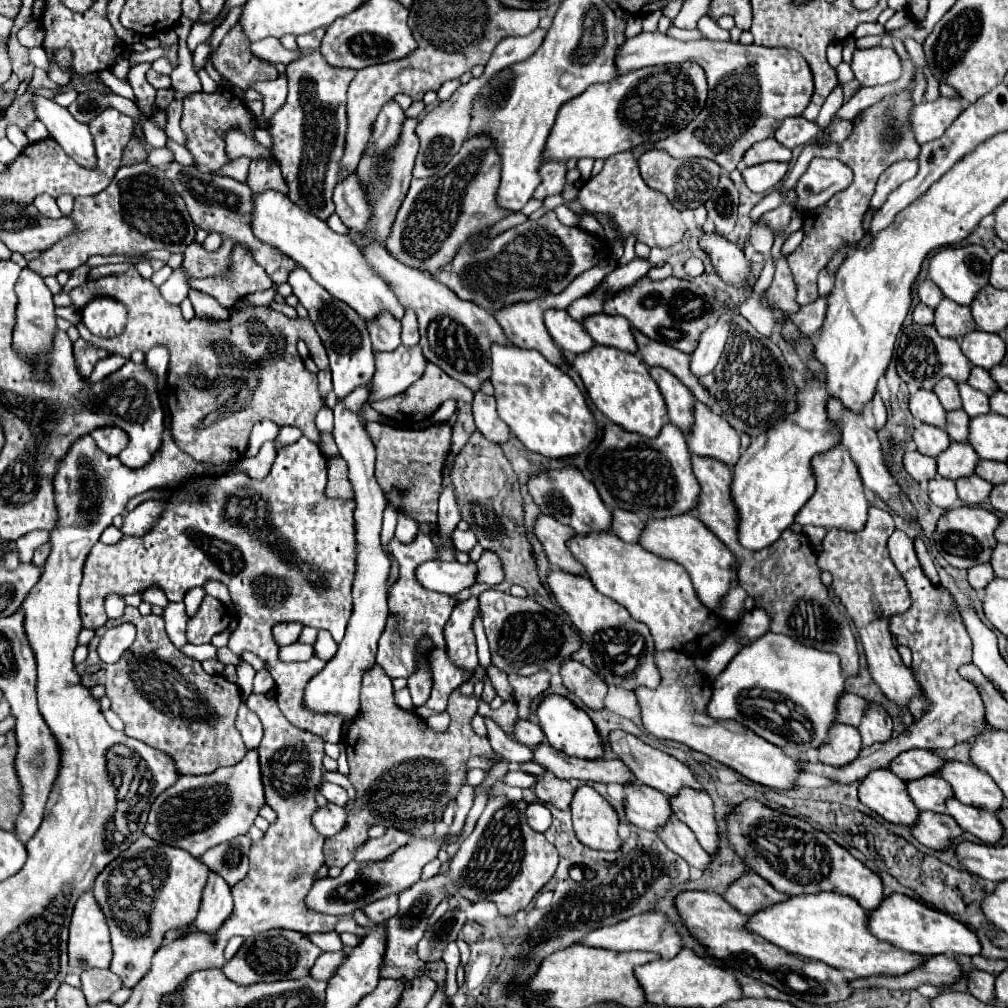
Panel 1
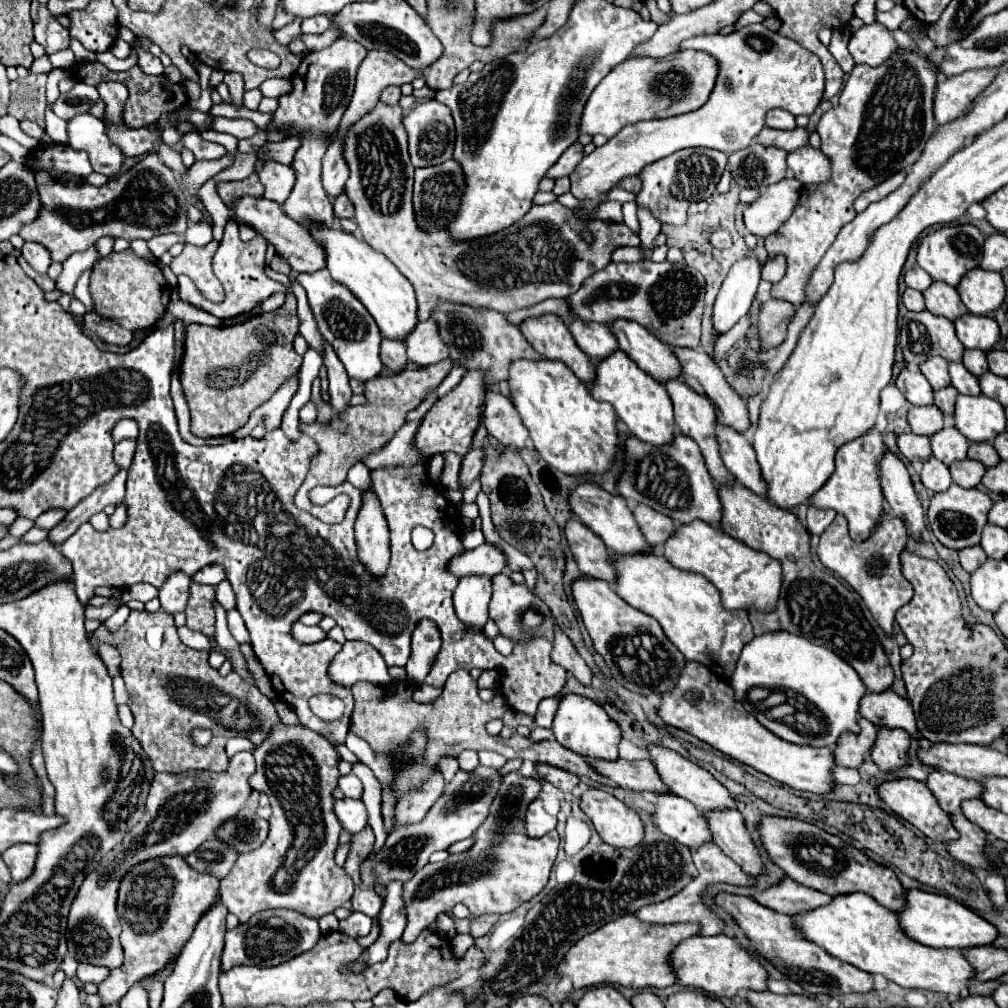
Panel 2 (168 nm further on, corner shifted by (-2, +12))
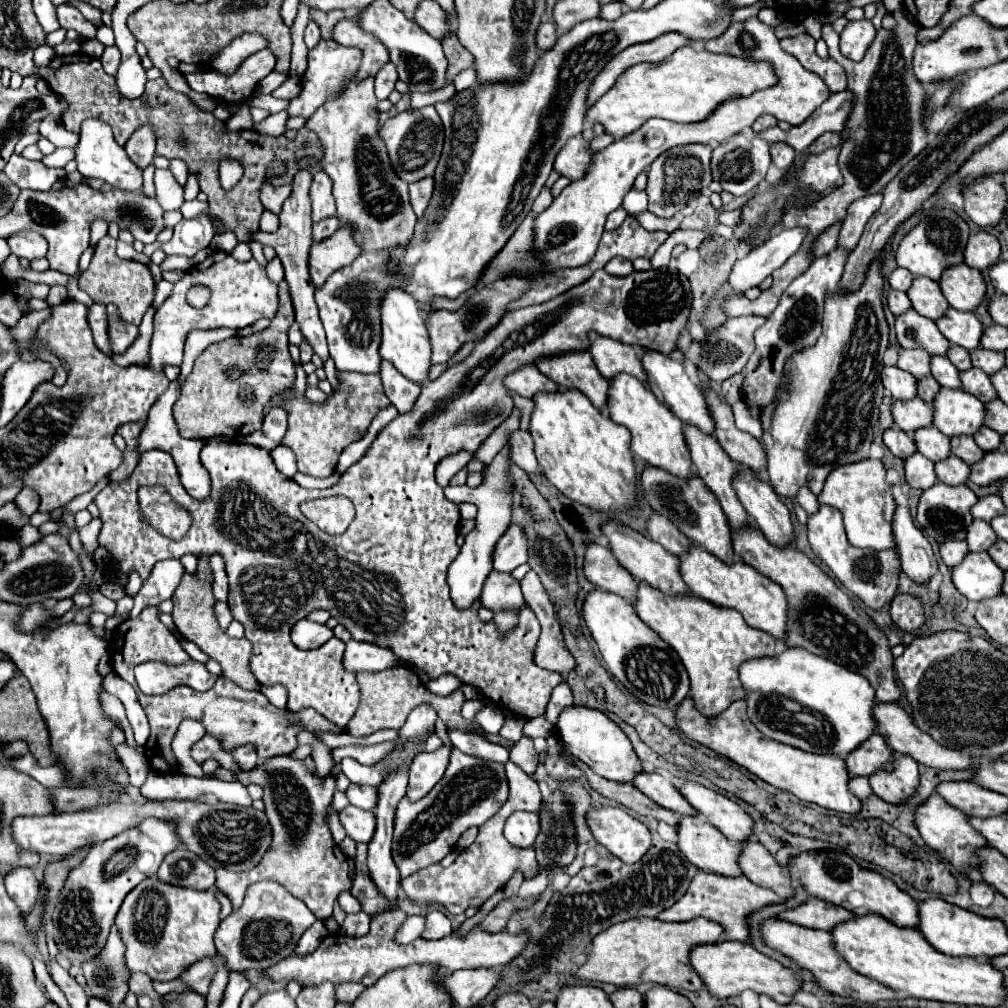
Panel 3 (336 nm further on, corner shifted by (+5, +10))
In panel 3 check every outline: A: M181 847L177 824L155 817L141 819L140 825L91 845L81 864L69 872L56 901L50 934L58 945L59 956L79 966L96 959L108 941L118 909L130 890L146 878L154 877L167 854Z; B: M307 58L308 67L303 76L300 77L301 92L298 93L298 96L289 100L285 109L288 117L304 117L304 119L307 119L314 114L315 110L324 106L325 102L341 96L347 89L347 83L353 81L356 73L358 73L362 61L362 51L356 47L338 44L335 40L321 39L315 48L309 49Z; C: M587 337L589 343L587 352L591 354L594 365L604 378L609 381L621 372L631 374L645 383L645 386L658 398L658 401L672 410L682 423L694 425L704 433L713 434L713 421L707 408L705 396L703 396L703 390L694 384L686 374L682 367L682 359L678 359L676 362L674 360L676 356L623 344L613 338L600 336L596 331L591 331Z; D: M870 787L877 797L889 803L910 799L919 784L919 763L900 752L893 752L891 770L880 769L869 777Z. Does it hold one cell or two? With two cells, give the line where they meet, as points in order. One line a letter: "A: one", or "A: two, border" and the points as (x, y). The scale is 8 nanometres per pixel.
A: one
B: one
C: two, border (638, 348), (637, 352), (640, 357), (640, 363), (645, 373), (645, 382)
D: one

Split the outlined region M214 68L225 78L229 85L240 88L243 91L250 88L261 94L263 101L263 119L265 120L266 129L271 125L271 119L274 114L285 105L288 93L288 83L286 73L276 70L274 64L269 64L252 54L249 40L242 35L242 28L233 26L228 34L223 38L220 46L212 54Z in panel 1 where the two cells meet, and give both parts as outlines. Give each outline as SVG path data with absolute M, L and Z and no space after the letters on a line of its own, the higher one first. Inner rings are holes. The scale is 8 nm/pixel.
M237 24L228 31L220 46L212 54L212 62L214 68L228 81L229 85L240 88L243 91L246 91L252 83L273 81L280 76L280 72L276 70L274 64L269 64L269 62L265 62L252 54L249 40L246 39L245 35L242 35L242 28L238 27Z
M281 73L280 76L273 81L257 81L249 87L261 94L263 101L263 119L265 120L266 129L271 125L271 119L274 114L285 105L288 93L288 83L286 73Z

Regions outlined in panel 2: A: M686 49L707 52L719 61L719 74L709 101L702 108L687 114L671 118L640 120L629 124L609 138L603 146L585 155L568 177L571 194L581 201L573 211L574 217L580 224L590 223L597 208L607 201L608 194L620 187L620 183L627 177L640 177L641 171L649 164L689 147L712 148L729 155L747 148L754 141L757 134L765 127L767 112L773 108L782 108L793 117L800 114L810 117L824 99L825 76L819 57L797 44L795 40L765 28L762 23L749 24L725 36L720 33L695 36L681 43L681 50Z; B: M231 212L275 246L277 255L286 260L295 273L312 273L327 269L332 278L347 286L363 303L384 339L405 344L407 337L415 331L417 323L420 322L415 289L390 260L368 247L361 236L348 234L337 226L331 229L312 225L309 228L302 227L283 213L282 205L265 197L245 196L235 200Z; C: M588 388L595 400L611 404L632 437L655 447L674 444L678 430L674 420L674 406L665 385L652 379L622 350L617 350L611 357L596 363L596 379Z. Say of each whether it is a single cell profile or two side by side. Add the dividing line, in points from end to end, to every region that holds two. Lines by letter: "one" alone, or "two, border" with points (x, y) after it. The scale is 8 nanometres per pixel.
A: one
B: two, border (309, 228), (309, 232), (324, 249), (326, 268)
C: one

